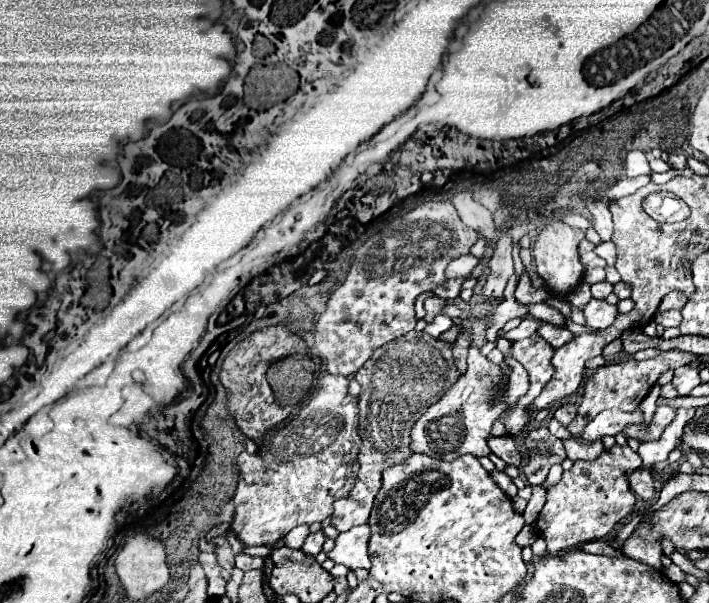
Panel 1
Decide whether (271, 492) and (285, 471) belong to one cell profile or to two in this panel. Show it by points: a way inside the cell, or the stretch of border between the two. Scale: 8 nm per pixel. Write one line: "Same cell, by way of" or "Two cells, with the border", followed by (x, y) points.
Same cell, by way of (281, 485)

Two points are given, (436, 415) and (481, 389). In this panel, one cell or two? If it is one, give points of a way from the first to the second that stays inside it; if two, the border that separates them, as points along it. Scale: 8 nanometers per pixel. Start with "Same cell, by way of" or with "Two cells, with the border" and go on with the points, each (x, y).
Same cell, by way of (466, 382)

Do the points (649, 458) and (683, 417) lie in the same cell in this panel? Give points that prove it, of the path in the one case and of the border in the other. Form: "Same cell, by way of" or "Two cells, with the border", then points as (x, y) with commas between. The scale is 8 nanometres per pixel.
Same cell, by way of (649, 453), (662, 448), (671, 438)

